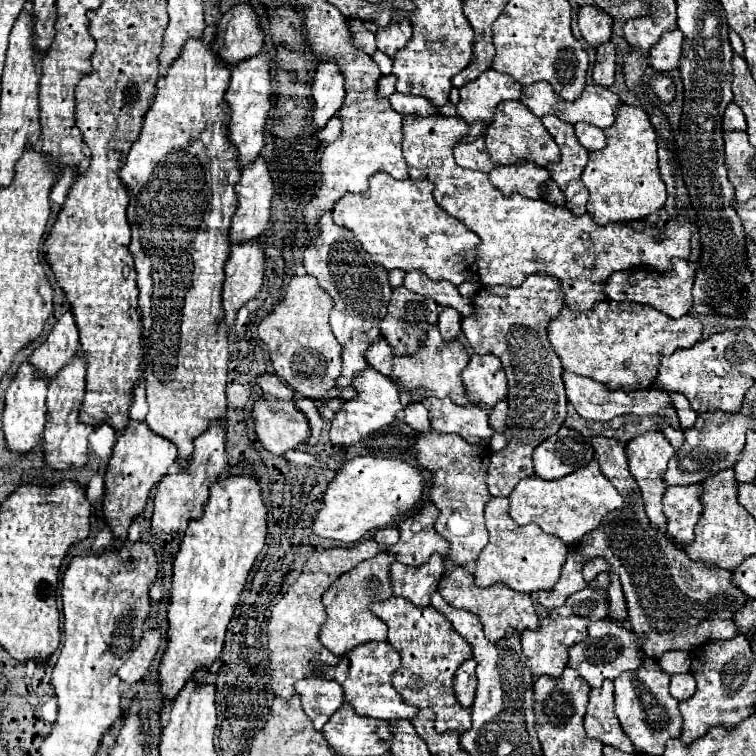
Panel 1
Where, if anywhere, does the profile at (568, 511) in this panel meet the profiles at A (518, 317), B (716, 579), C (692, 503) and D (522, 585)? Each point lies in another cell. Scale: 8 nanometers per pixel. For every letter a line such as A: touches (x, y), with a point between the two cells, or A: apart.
A: touches (519, 482)
B: touches (598, 525)
C: apart
D: touches (533, 523)

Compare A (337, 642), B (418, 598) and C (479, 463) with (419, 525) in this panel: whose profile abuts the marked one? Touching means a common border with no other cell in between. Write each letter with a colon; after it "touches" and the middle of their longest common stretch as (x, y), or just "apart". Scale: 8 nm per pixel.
A: touches (392, 554)
B: touches (425, 562)
C: touches (438, 531)

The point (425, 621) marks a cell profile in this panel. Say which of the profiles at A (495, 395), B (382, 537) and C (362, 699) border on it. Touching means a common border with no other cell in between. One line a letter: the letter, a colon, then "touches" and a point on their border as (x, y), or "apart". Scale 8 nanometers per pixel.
A: apart
B: apart
C: touches (394, 648)

